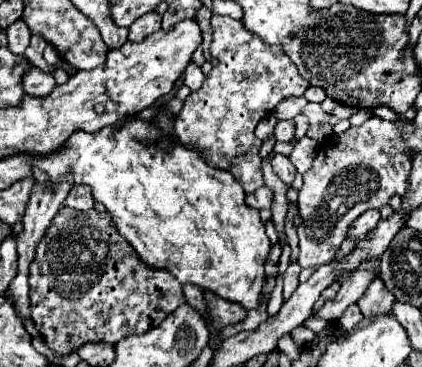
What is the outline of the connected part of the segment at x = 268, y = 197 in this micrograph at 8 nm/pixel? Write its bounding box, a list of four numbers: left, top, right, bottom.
[249,185,273,209]

